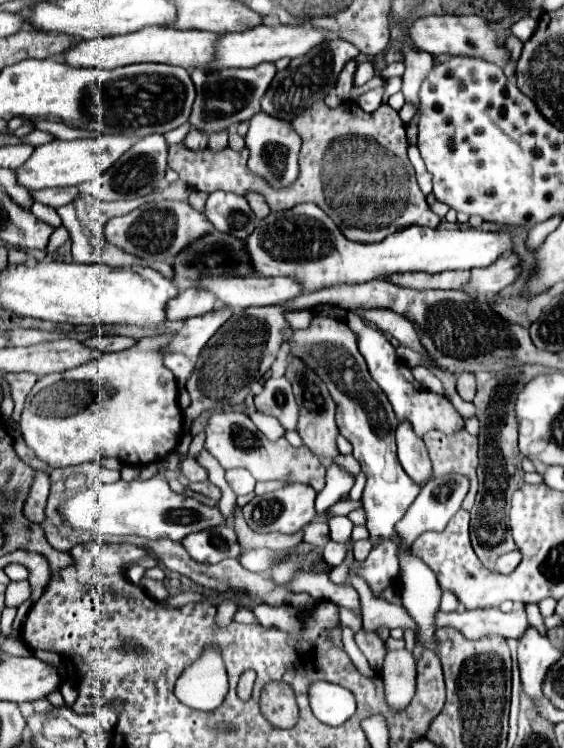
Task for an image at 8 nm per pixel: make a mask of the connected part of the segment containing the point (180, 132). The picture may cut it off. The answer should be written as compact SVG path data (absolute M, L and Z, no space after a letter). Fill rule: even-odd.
M188 123L186 125L180 125L178 129L172 129L172 131L168 131L164 137L166 137L166 143L168 145L178 145L178 143L182 143L182 139L186 137L186 133L190 131L190 127L188 127Z

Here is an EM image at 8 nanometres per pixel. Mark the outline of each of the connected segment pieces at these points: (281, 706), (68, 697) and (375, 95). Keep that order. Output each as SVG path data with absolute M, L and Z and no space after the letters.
M268 683L260 697L262 715L280 729L288 729L298 721L298 707L292 689L286 683Z
M64 681L64 683L62 683L60 693L62 693L62 697L64 697L64 701L66 701L68 707L74 705L74 701L78 699L78 689L76 689L76 685L70 683L70 681Z
M372 89L372 91L368 91L368 93L364 93L364 95L360 95L358 99L356 99L356 103L358 103L358 107L362 109L362 111L366 111L366 113L372 113L372 111L376 111L376 107L382 103L382 95L384 95L384 89Z

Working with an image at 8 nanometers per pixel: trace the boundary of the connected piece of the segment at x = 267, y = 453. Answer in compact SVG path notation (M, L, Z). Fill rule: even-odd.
M216 411L210 415L206 427L206 451L218 459L224 469L244 467L248 469L256 481L274 481L274 479L288 479L296 483L306 483L320 491L324 487L326 467L318 461L308 447L290 447L288 441L282 437L276 443L270 443L250 421L246 413L240 411Z

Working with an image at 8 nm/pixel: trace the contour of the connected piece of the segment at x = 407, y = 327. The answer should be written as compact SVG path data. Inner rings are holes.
M360 311L358 315L360 315L360 317L364 317L366 321L374 323L374 325L378 325L378 329L392 333L392 337L396 337L400 343L406 343L406 345L410 345L410 347L414 347L414 349L424 351L424 349L420 347L420 341L416 339L416 331L414 331L412 323L408 323L408 319L404 319L402 315L396 315L396 313L392 313L392 311Z

